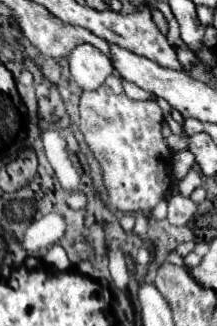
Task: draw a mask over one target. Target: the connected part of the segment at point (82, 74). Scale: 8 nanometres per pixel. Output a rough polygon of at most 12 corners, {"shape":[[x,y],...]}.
{"shape":[[91,44],[69,54],[71,76],[97,90],[113,74],[111,60]]}

